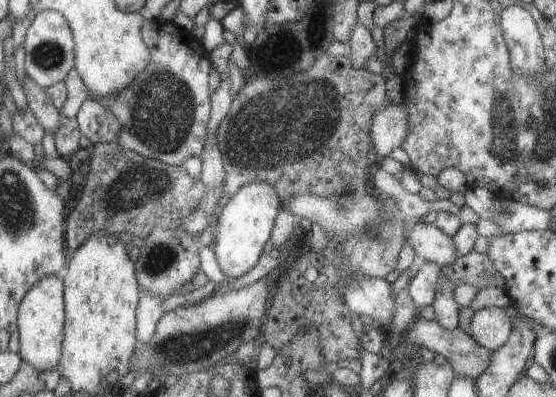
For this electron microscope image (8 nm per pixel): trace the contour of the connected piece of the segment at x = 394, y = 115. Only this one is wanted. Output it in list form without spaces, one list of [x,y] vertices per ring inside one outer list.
[[[389,104],[386,108],[376,111],[370,125],[372,150],[379,158],[390,155],[400,149],[408,134],[408,121],[405,106]]]

